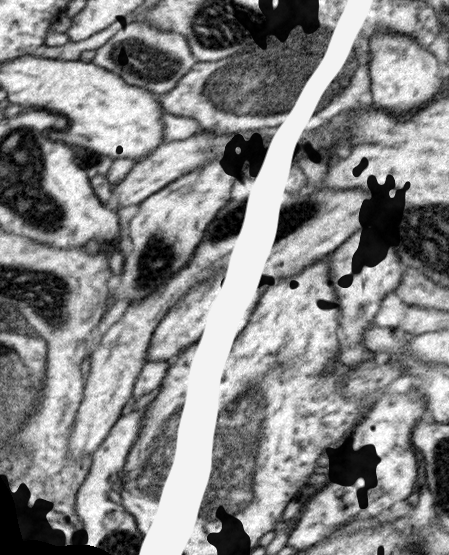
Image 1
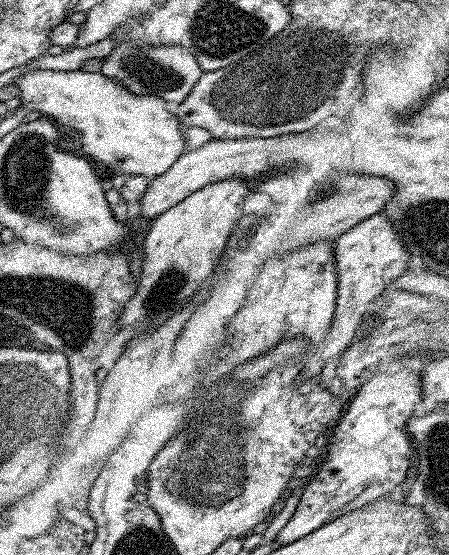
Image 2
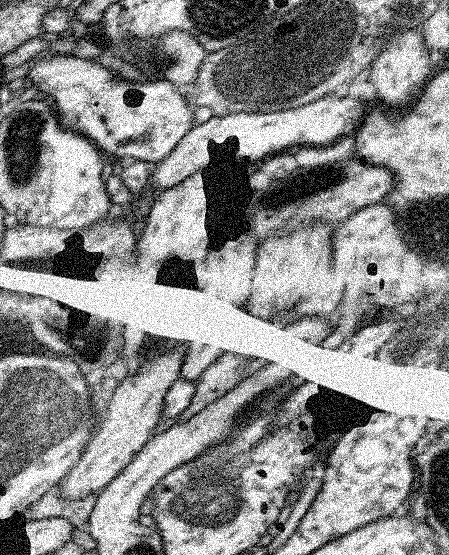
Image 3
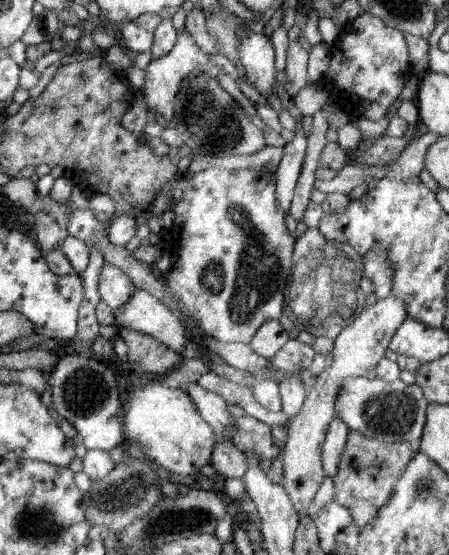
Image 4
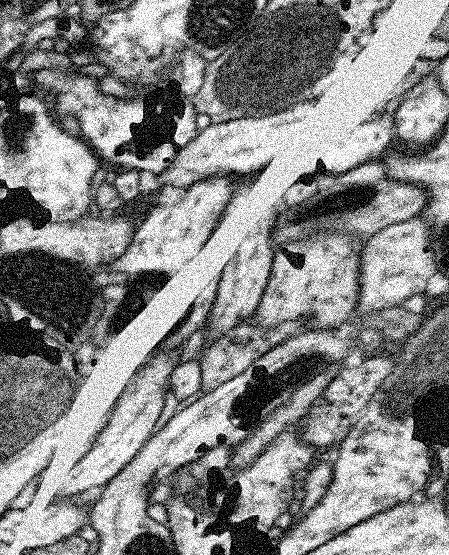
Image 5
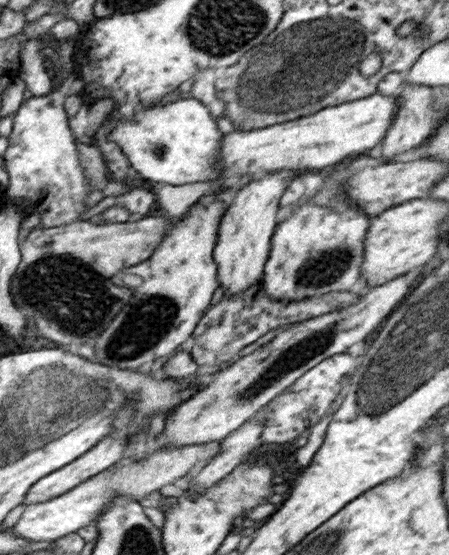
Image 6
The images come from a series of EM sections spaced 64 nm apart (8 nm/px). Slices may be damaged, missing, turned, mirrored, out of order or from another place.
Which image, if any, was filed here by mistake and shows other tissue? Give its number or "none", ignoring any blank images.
4

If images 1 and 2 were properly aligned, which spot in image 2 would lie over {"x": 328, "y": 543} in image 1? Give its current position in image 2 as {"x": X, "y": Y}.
{"x": 323, "y": 533}

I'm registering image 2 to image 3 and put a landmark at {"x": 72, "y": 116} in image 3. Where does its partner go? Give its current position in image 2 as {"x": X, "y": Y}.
{"x": 73, "y": 133}

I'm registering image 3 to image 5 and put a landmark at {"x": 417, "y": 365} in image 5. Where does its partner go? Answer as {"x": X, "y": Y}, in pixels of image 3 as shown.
{"x": 408, "y": 331}

